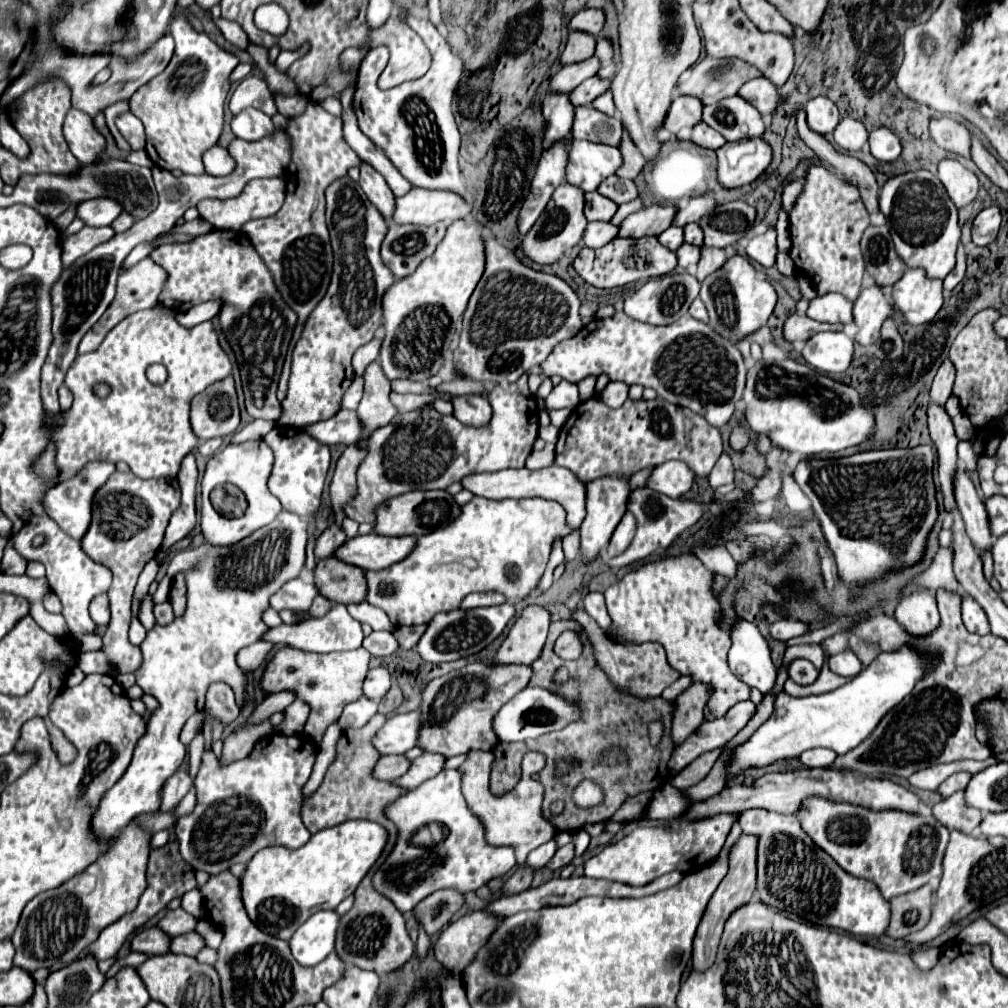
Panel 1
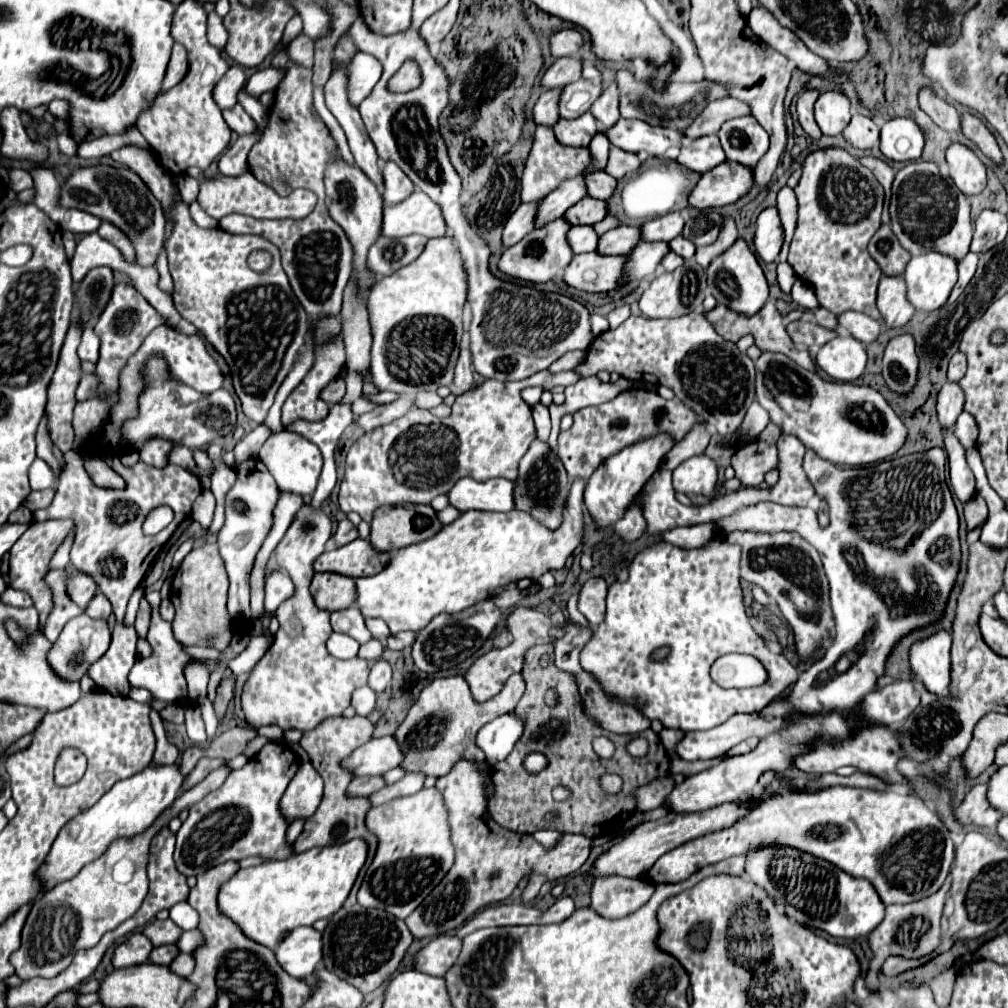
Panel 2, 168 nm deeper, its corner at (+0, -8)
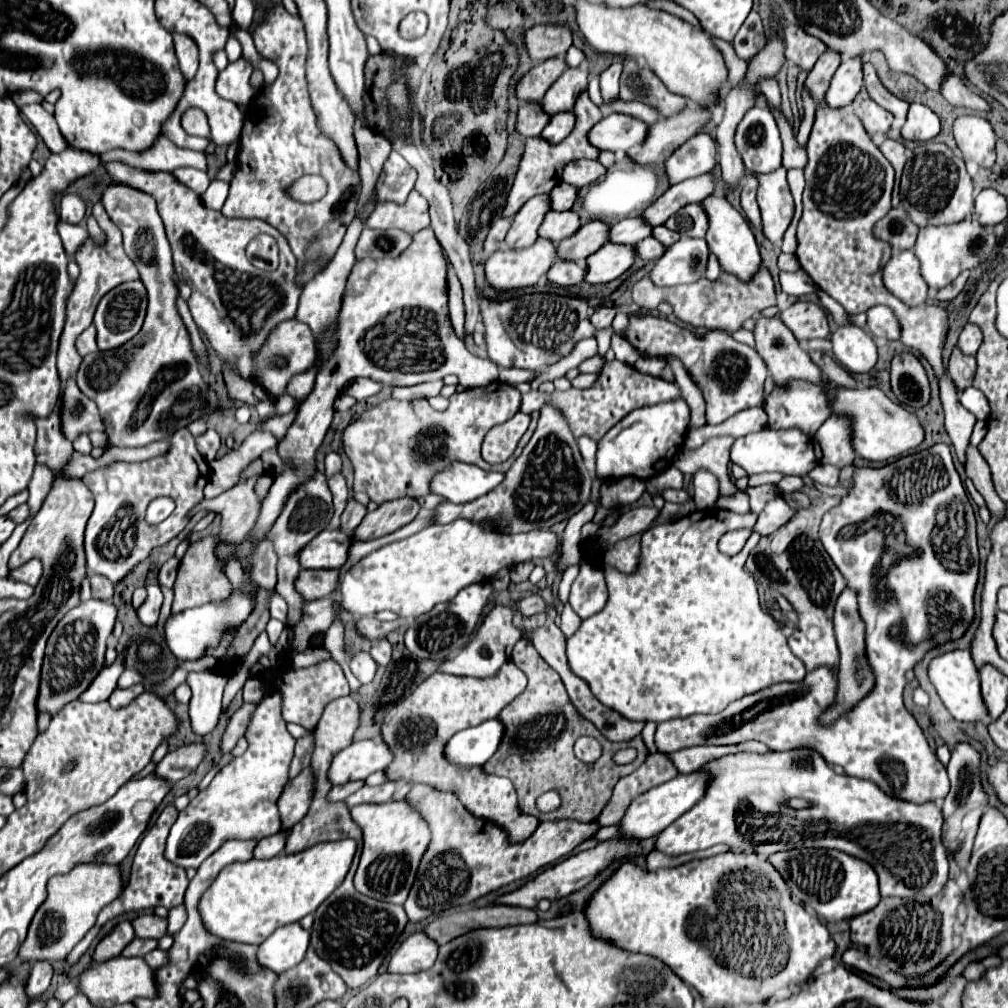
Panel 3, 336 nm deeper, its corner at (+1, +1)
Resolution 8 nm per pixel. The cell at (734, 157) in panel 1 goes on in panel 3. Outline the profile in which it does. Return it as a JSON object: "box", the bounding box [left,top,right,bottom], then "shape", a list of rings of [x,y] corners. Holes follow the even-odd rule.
{"box":[641,175,715,227],"shape":[[[701,175],[695,179],[687,179],[681,181],[679,185],[669,187],[659,199],[655,199],[643,213],[641,219],[647,219],[647,223],[651,227],[655,225],[663,225],[673,213],[677,213],[683,205],[689,203],[699,203],[703,201],[707,195],[711,195],[715,191],[715,181],[713,175]]]}

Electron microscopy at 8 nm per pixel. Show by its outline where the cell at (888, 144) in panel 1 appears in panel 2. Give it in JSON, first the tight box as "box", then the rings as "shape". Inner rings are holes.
{"box":[880,118,924,162],"shape":[[[910,118],[888,120],[880,130],[880,152],[890,162],[918,160],[924,148],[924,136]]]}

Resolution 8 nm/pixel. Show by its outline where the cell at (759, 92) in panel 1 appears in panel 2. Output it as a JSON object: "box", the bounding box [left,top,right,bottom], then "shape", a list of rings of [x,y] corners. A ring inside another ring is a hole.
{"box":[682,98,752,140],"shape":[[[738,98],[716,100],[716,102],[710,102],[702,110],[702,114],[692,122],[692,126],[682,130],[682,132],[684,132],[686,138],[694,140],[694,138],[700,138],[700,136],[706,136],[706,134],[716,134],[726,120],[750,116],[750,114],[752,114],[750,106],[746,102],[740,102]]]}

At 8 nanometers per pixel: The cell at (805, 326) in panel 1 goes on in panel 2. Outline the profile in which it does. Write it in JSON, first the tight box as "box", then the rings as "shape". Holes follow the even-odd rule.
{"box":[786,320,838,348],"shape":[[[796,320],[786,326],[786,332],[790,334],[794,344],[802,344],[806,348],[810,346],[824,346],[824,342],[830,342],[832,338],[838,336],[836,330],[822,328],[816,322],[806,322],[806,320]]]}

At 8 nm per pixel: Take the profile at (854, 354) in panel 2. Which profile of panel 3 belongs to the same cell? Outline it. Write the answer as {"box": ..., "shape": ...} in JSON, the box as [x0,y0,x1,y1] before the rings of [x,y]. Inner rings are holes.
{"box":[833,327,877,373],"shape":[[[839,327],[833,337],[833,357],[851,373],[867,373],[877,363],[873,337],[861,327]]]}

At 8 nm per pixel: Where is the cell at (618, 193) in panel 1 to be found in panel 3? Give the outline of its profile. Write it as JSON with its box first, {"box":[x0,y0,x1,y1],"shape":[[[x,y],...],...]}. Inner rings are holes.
{"box":[563,159,605,187],"shape":[[[579,159],[579,161],[571,161],[565,165],[563,169],[563,181],[573,185],[573,187],[585,187],[591,185],[593,181],[597,181],[599,177],[605,175],[605,167],[599,161],[589,161],[589,159]]]}

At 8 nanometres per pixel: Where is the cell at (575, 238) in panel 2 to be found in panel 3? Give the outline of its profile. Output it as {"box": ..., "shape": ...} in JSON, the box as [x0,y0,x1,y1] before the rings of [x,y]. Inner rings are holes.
{"box":[539,211,581,241],"shape":[[[547,211],[543,223],[539,225],[539,237],[547,237],[549,241],[561,241],[571,237],[581,227],[581,219],[573,211]]]}

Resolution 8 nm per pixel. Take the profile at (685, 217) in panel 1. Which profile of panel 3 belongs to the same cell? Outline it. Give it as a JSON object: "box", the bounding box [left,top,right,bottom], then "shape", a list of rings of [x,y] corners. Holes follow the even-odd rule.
{"box":[609,219,651,245],"shape":[[[623,219],[611,227],[609,243],[617,245],[633,245],[635,241],[641,241],[645,237],[651,237],[651,225],[647,225],[643,219]]]}

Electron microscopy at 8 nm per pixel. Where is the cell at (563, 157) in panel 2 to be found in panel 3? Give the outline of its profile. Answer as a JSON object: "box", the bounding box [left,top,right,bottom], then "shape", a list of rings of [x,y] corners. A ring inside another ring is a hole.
{"box":[501,91,602,217],"shape":[[[588,91],[582,92],[574,106],[574,113],[576,115],[576,125],[573,129],[573,133],[569,137],[563,139],[563,143],[559,145],[553,145],[541,137],[531,137],[527,139],[527,145],[525,145],[525,153],[523,153],[523,159],[521,159],[521,165],[517,169],[517,175],[515,175],[515,181],[513,181],[513,187],[509,191],[509,197],[507,197],[507,205],[503,207],[501,211],[501,217],[513,217],[521,205],[525,201],[529,201],[531,197],[539,195],[539,193],[547,193],[549,189],[553,189],[559,181],[561,181],[561,171],[563,167],[569,163],[569,161],[575,161],[575,159],[597,159],[599,155],[599,149],[595,149],[587,139],[587,133],[593,125],[598,123],[602,119],[601,111],[591,102]]]}

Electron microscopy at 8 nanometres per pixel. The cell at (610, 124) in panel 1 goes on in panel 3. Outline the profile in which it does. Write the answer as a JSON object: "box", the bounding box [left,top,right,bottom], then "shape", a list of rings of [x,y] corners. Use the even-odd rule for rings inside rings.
{"box":[541,113,575,143],"shape":[[[557,113],[549,119],[547,127],[543,129],[541,137],[551,143],[561,143],[575,127],[575,115],[573,113]]]}

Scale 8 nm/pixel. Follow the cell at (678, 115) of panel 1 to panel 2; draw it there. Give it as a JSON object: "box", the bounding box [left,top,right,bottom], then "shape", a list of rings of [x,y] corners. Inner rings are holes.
{"box":[608,118,684,156],"shape":[[[620,118],[610,130],[608,140],[628,152],[648,152],[650,156],[664,154],[670,146],[680,146],[684,134],[662,126],[648,126],[640,120]]]}

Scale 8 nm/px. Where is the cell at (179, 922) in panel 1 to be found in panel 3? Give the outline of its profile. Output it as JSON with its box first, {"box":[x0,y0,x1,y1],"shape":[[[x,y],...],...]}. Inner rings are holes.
{"box":[131,913,167,939],"shape":[[[153,913],[139,915],[137,919],[131,921],[131,925],[135,929],[135,937],[141,939],[161,939],[167,931],[167,919],[161,919]]]}

